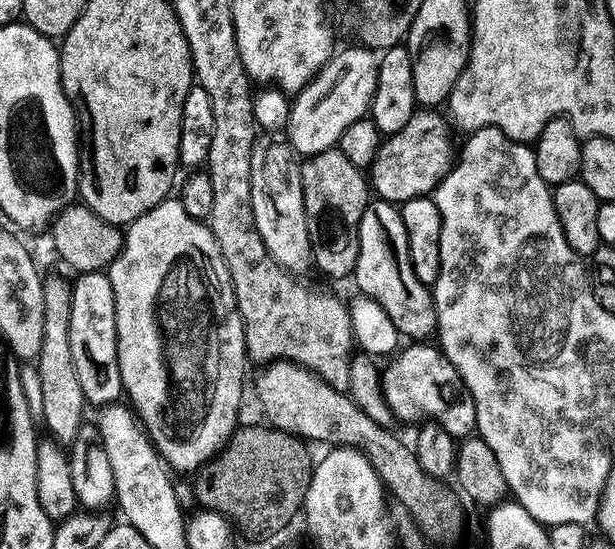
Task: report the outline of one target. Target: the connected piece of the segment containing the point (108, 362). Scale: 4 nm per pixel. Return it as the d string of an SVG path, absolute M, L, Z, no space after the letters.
M107 271L81 272L71 281L72 301L70 302L70 358L74 370L78 370L78 382L89 405L115 404L121 399L124 383L118 366L118 322L114 306L114 286L110 286Z

